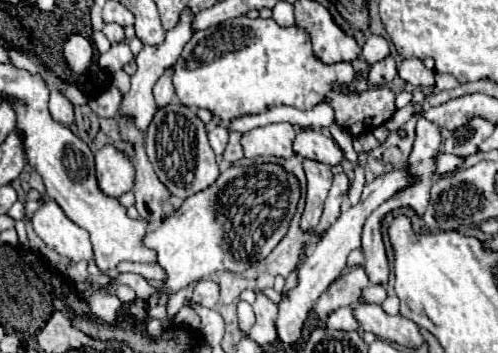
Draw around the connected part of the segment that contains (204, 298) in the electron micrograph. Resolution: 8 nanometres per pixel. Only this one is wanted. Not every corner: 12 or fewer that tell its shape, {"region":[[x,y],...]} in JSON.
{"region":[[198,280],[190,302],[214,308],[220,286],[214,280]]}

